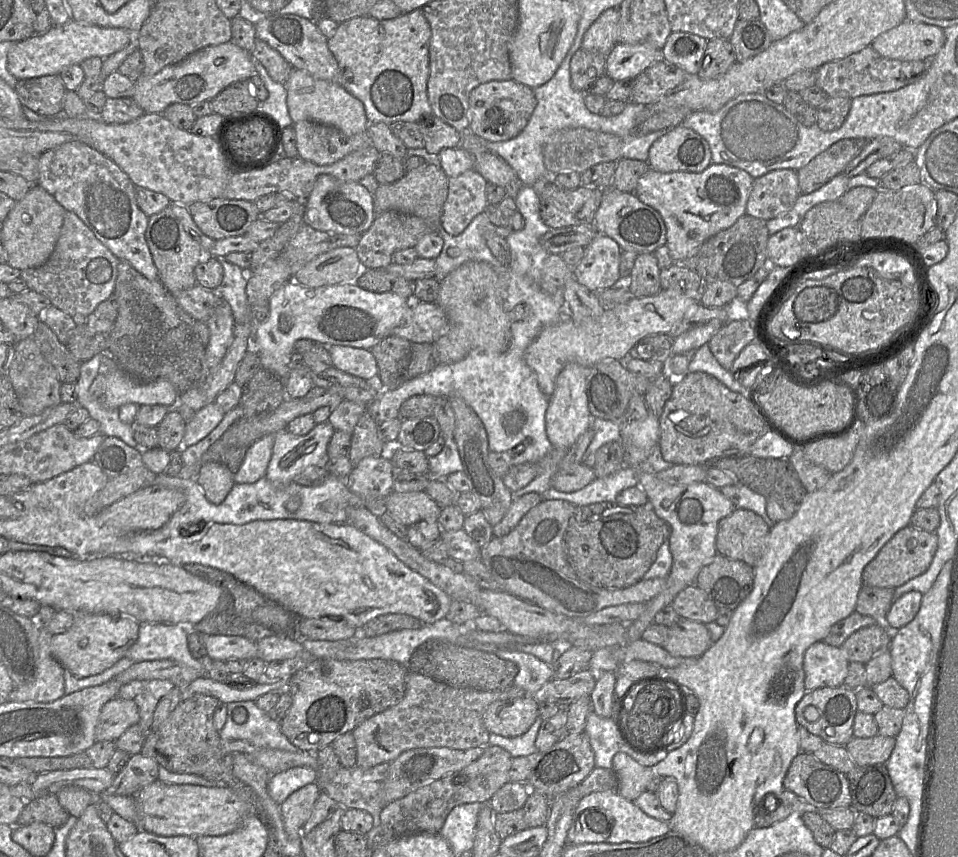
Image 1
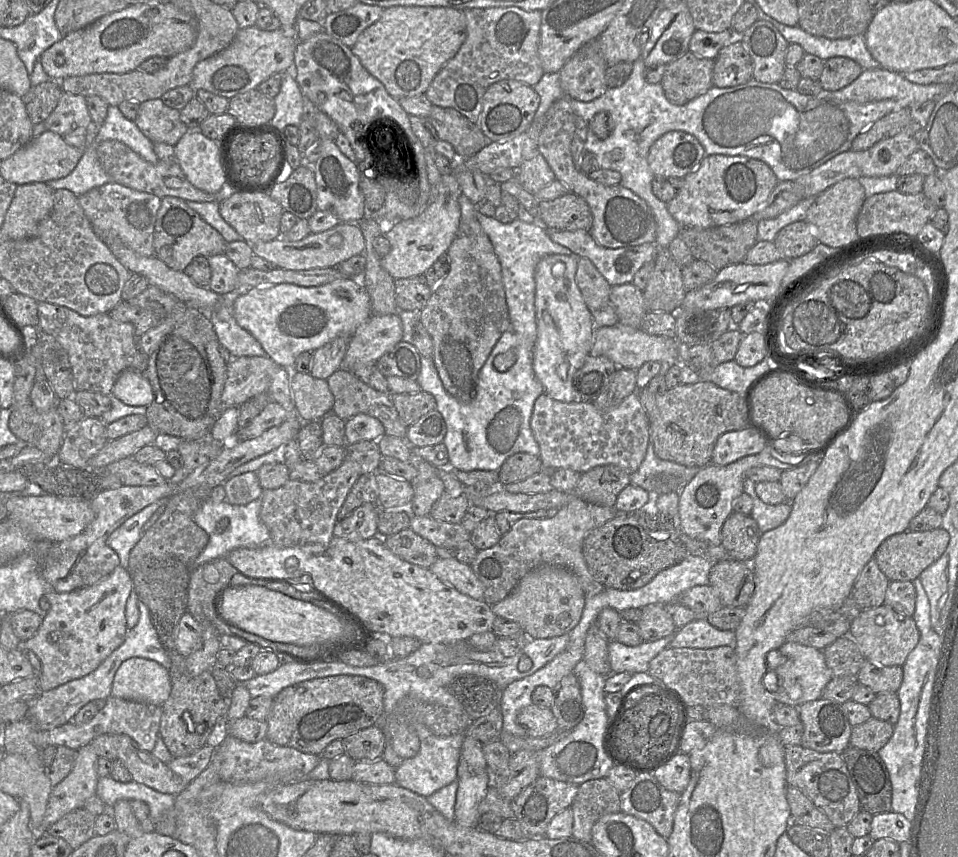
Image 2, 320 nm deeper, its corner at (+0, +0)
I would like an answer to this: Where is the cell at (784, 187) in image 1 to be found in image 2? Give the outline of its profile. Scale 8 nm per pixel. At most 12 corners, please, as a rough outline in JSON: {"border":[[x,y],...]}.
{"border":[[900,133],[794,181],[803,199],[847,178],[895,175],[919,144]]}

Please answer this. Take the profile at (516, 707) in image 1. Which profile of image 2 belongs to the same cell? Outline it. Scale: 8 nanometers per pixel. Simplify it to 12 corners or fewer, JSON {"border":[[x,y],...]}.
{"border":[[534,704],[518,712],[526,735],[541,738],[558,730],[551,709]]}

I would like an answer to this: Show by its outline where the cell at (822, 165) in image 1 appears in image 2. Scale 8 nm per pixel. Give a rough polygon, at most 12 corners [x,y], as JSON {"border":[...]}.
{"border":[[909,108],[891,112],[863,130],[852,151],[863,151],[900,133],[920,126]]}

